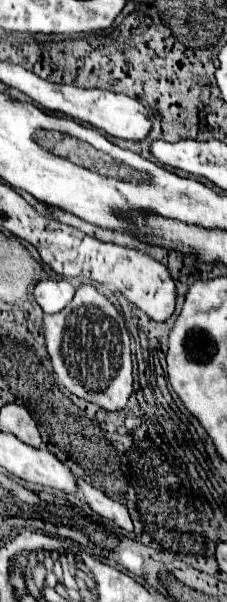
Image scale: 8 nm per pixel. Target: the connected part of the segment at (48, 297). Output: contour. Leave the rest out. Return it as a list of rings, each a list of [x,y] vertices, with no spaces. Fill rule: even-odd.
[[[41,280],[35,286],[35,300],[45,314],[61,312],[73,300],[75,288],[67,280]]]

